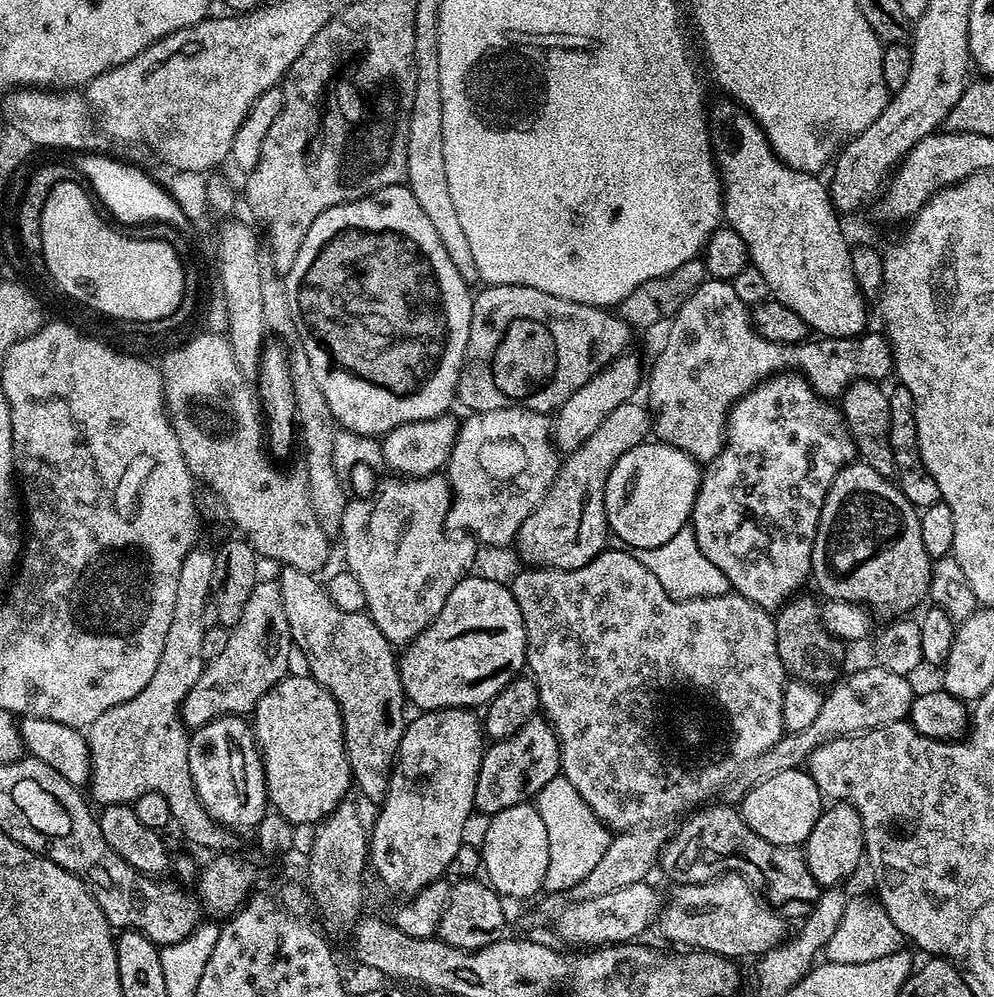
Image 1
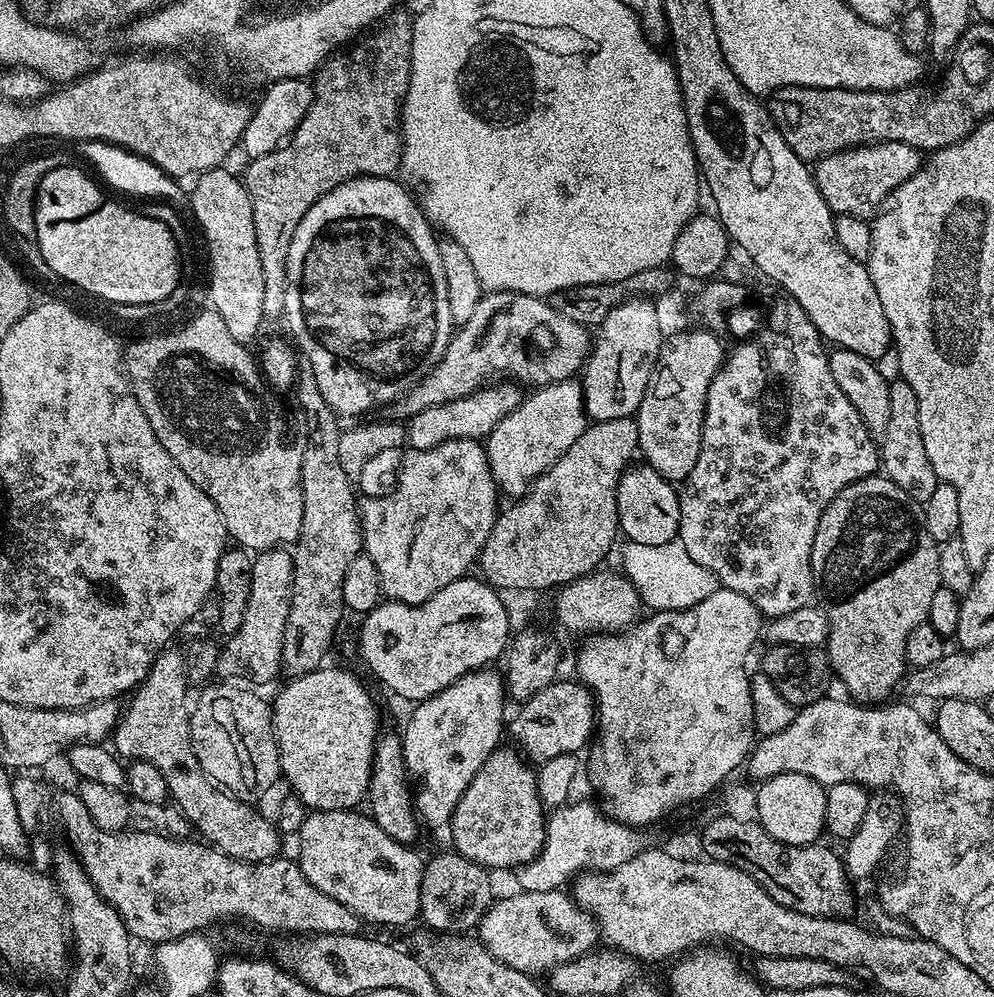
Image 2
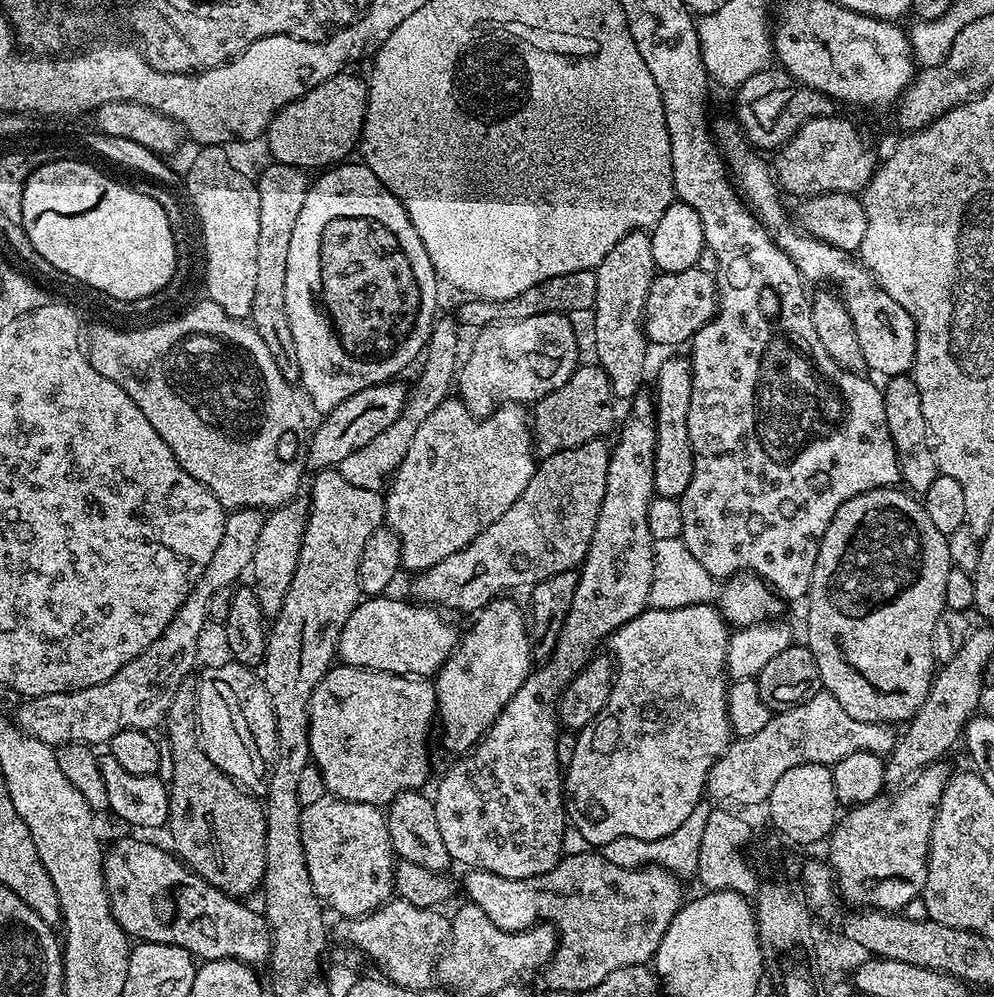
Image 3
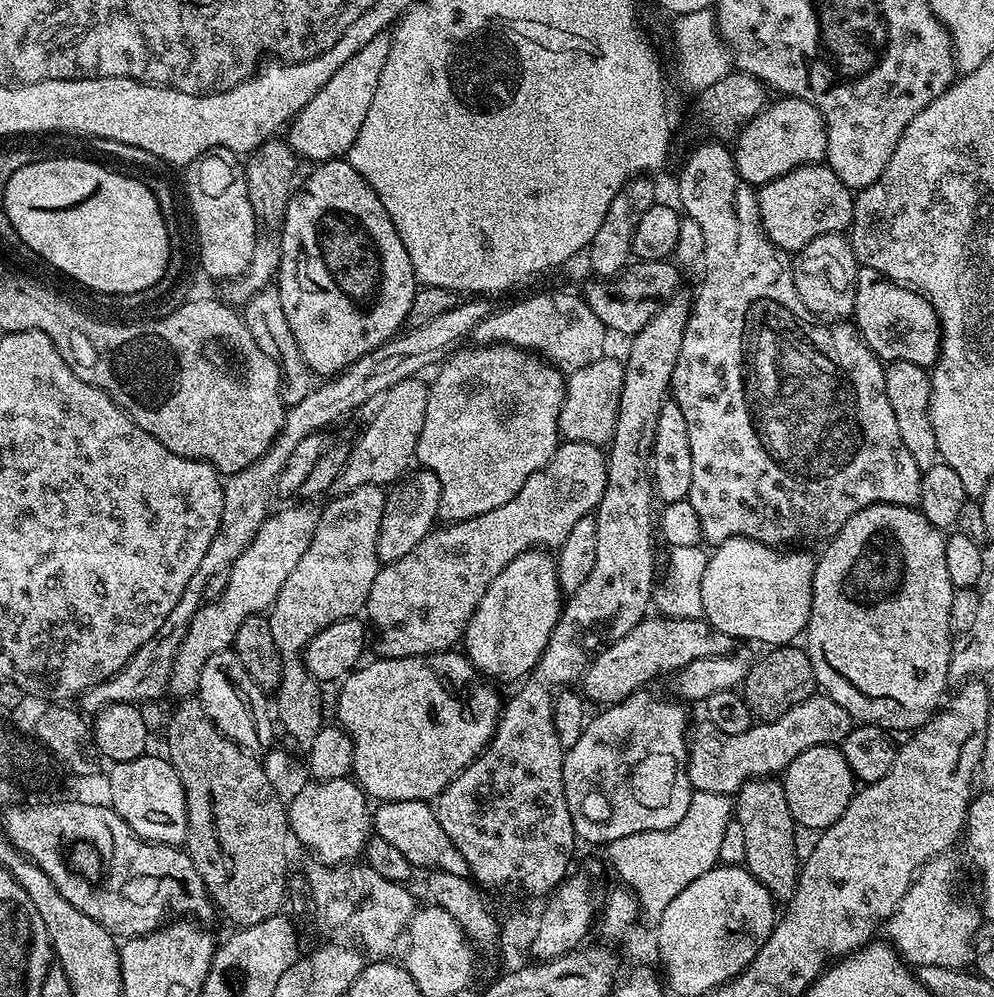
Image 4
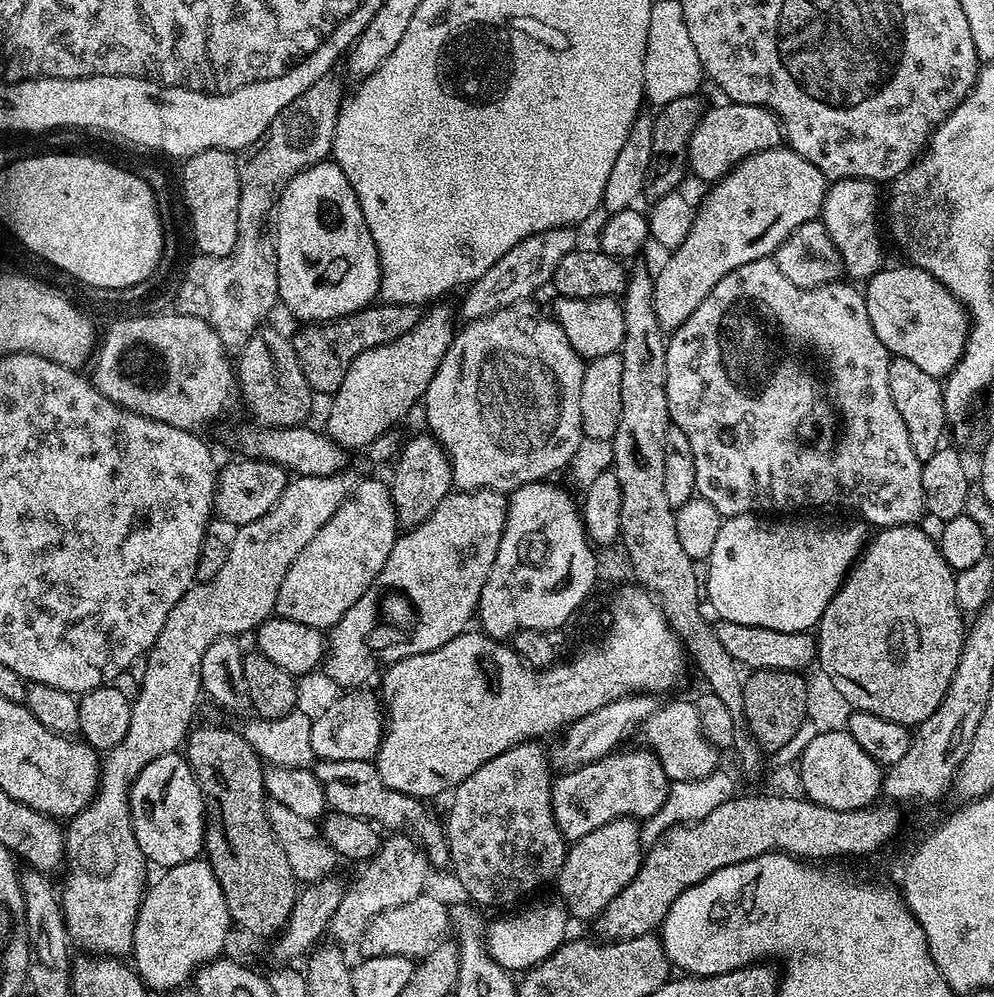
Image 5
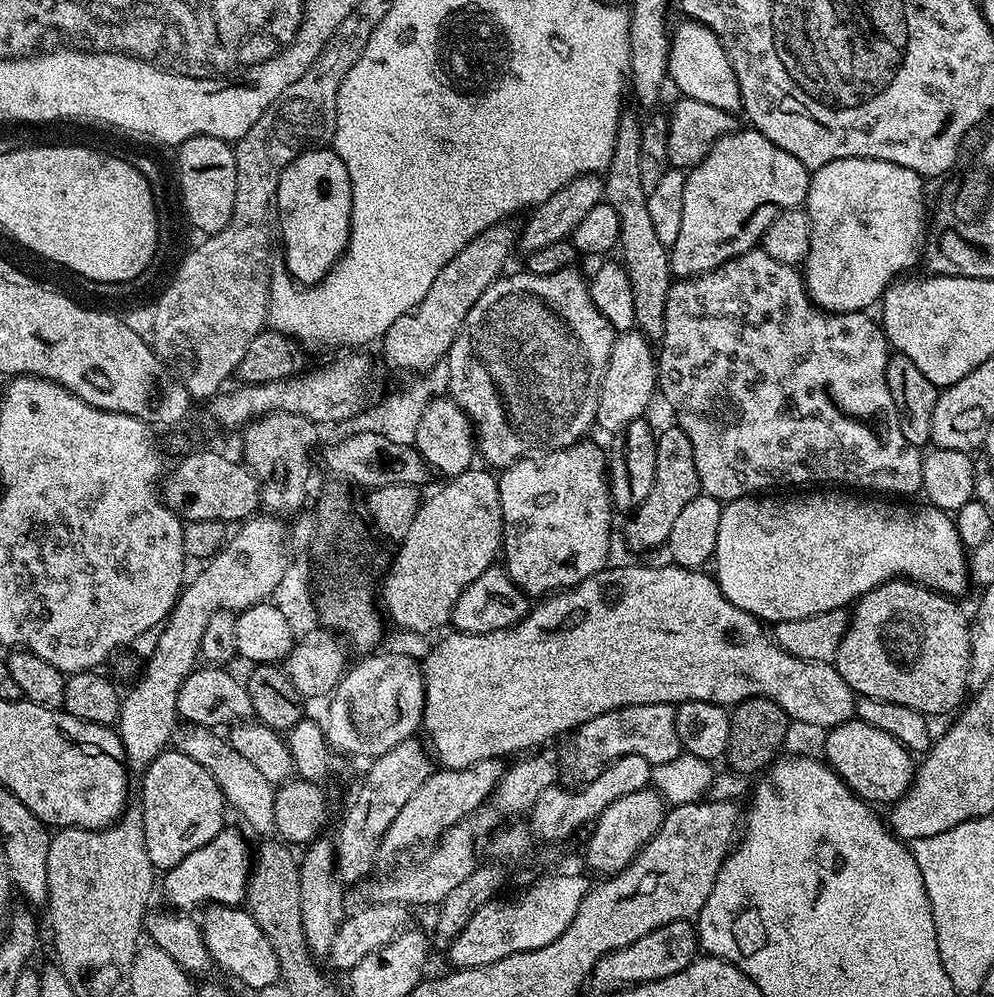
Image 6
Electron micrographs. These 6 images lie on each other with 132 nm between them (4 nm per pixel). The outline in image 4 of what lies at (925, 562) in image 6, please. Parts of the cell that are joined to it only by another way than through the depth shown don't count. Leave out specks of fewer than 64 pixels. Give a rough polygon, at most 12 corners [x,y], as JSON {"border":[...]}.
{"border":[[745,536],[711,549],[703,619],[788,646],[817,557]]}

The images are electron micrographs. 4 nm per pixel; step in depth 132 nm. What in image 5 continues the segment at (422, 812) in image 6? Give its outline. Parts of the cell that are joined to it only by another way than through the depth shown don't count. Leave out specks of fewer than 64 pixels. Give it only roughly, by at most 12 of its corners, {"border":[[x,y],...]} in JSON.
{"border":[[389,835],[345,887],[327,935],[359,945],[366,926],[425,895],[425,849]]}

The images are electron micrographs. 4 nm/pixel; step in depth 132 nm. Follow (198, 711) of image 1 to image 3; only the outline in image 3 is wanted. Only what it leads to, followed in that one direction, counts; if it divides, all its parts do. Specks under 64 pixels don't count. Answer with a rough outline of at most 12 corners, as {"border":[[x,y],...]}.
{"border":[[307,495],[271,509],[250,577],[274,618],[298,570]]}

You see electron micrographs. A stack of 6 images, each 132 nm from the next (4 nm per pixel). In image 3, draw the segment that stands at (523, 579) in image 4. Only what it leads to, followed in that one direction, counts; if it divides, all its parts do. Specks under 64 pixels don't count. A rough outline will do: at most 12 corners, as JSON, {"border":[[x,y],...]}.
{"border":[[491,600],[436,673],[467,754],[534,667],[523,607]]}

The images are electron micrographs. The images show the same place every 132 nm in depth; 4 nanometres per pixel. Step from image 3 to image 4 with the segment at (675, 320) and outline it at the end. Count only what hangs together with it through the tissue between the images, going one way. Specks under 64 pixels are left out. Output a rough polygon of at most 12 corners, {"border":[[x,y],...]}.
{"border":[[629,263],[582,299],[609,333],[636,335],[677,295],[681,269]]}

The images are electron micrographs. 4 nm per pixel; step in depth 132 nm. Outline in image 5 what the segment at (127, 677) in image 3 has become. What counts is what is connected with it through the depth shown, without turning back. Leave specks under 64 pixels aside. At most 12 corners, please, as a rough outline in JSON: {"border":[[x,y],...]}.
{"border":[[572,226],[510,246],[467,285],[465,321],[532,300],[578,247]]}

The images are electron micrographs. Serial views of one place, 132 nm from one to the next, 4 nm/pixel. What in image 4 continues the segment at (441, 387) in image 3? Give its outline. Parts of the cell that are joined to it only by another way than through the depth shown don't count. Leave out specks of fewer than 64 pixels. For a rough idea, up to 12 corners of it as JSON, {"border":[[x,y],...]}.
{"border":[[429,385],[379,397],[351,445],[337,493],[391,486],[416,460]]}

